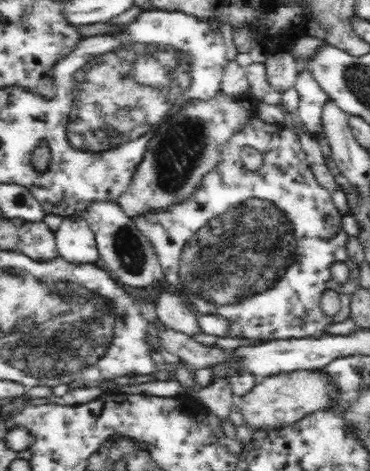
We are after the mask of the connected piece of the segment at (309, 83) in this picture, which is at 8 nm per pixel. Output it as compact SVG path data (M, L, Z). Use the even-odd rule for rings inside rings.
M308 71L299 72L294 83L300 102L297 114L305 124L305 132L321 134L321 106L328 96L327 92L313 79Z

